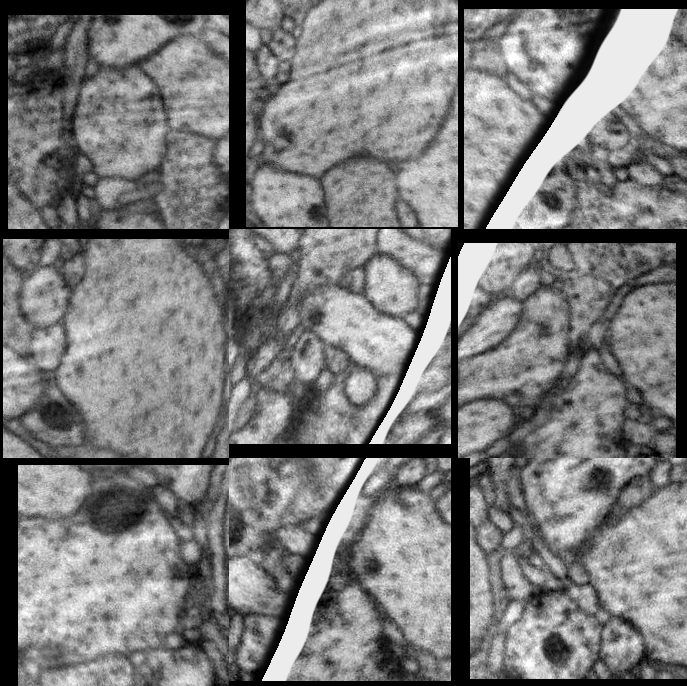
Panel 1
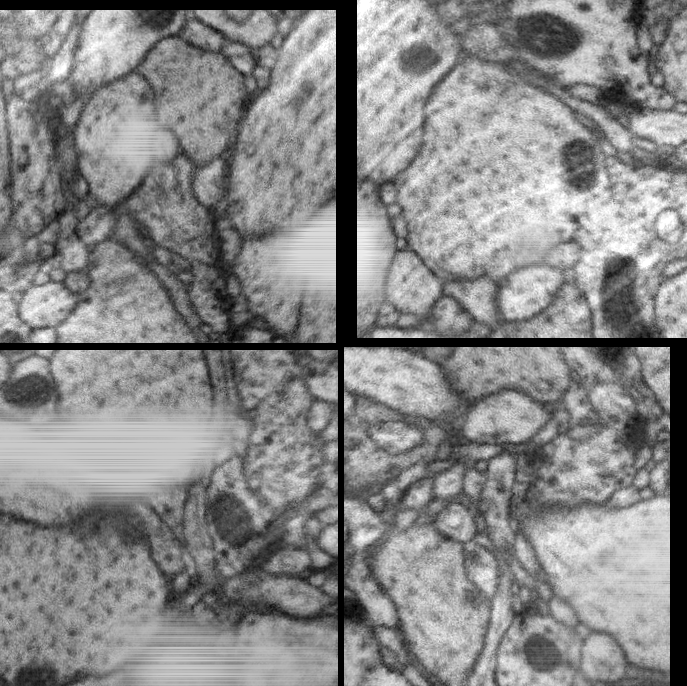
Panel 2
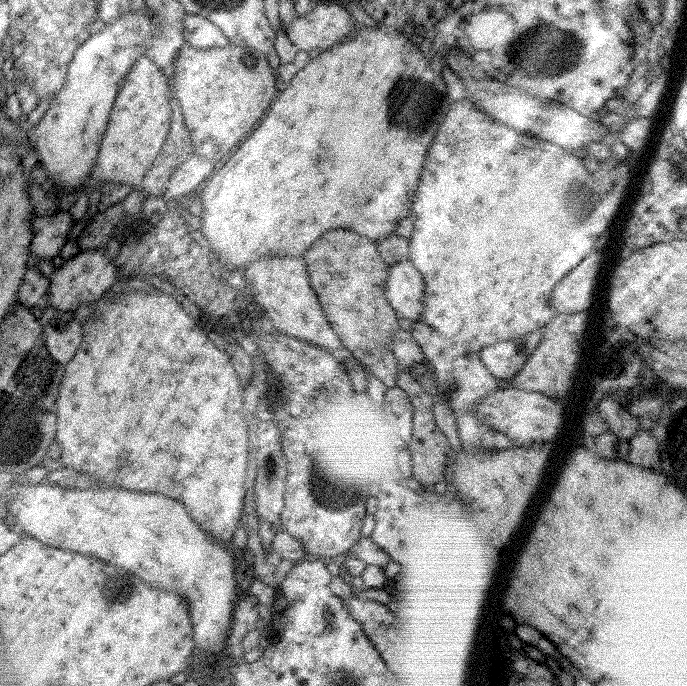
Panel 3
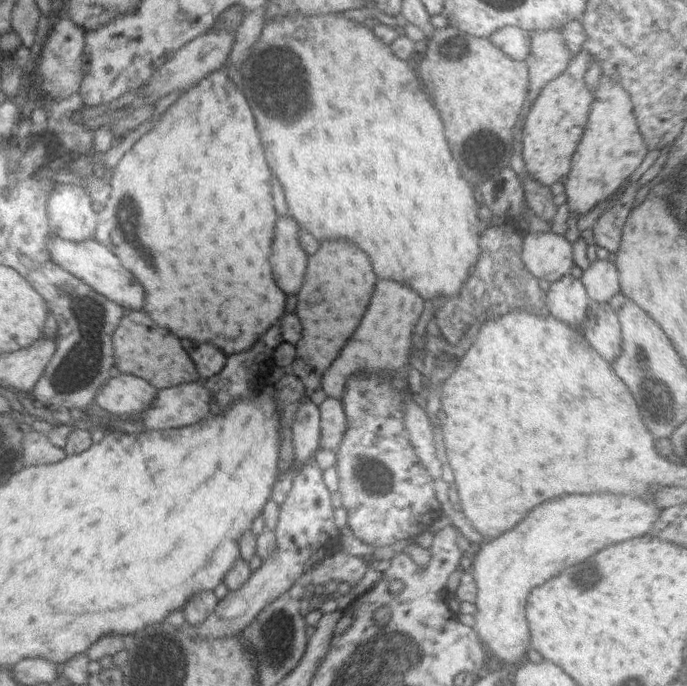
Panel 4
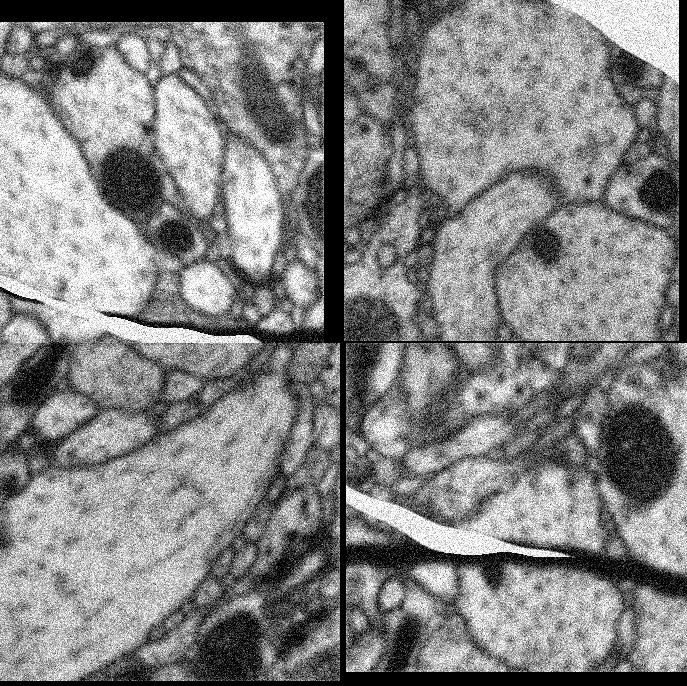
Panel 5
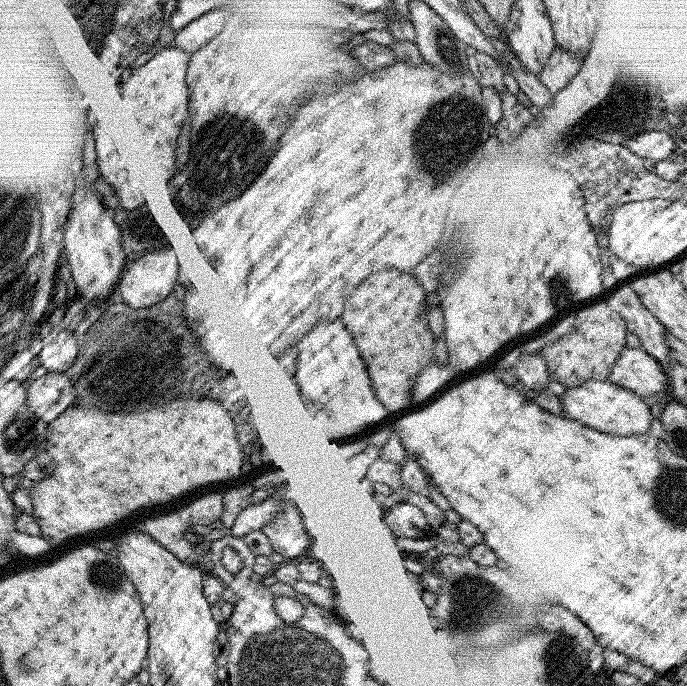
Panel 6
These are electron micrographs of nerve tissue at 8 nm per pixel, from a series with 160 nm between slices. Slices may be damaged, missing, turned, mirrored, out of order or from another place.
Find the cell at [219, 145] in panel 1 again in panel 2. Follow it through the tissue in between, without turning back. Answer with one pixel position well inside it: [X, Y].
[208, 184]

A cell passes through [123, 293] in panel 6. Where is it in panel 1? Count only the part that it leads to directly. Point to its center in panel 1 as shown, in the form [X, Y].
[45, 297]

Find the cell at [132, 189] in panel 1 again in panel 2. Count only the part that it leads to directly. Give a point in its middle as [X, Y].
[99, 226]

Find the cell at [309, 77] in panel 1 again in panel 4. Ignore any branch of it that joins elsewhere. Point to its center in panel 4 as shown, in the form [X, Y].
[352, 137]

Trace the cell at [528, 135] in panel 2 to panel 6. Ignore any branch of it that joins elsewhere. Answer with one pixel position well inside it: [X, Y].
[530, 310]

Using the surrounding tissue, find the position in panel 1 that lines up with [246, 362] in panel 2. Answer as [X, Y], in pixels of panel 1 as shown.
[250, 306]

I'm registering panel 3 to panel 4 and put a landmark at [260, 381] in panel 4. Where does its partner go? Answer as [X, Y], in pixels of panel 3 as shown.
[452, 394]

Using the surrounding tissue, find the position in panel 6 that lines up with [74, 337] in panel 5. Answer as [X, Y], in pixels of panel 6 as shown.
[272, 320]

